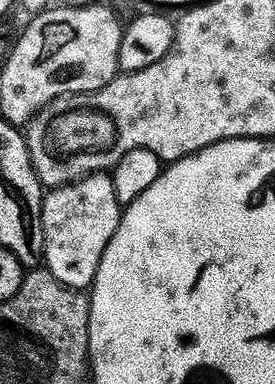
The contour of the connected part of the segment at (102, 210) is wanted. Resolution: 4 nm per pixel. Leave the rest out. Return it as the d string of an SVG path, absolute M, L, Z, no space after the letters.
M107 172L93 173L73 185L51 190L42 207L44 265L48 272L66 287L91 290L102 255L106 255L106 247L110 247L110 239L114 239L118 231L121 216L122 207L114 195L114 183Z

